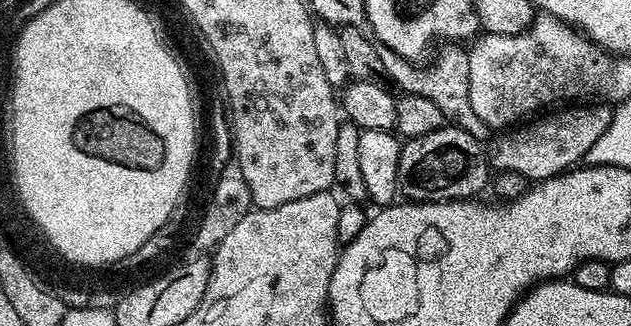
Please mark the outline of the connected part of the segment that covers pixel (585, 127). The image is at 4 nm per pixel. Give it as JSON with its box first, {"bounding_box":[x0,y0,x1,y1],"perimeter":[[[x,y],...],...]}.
{"bounding_box":[490,104,612,180],"perimeter":[[[571,104],[524,121],[514,128],[504,129],[490,139],[490,165],[496,171],[520,173],[529,180],[562,174],[564,170],[578,167],[586,159],[589,148],[593,148],[595,141],[605,133],[605,128],[609,128],[612,113],[612,107],[607,104]]]}

